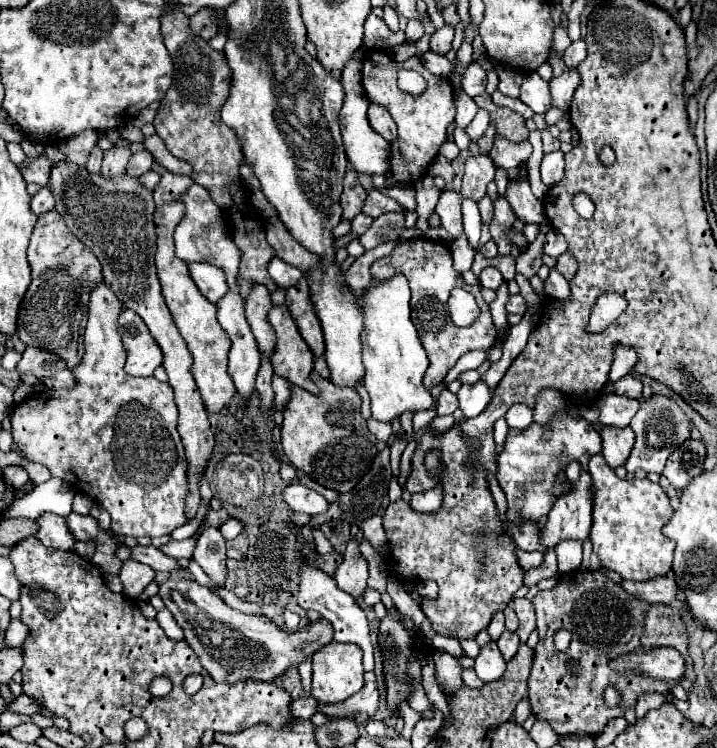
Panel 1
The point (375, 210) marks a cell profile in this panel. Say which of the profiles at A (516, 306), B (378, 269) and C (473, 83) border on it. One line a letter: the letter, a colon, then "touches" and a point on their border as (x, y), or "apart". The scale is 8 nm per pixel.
A: apart
B: apart
C: apart

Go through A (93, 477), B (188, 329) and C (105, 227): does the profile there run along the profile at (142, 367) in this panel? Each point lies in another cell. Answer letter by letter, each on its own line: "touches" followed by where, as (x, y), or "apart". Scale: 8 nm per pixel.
A: touches (125, 351)
B: apart
C: touches (148, 331)

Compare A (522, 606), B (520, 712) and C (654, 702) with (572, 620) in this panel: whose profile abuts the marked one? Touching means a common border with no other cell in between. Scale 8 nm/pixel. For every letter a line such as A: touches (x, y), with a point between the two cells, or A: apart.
A: touches (534, 613)
B: touches (530, 705)
C: touches (647, 693)

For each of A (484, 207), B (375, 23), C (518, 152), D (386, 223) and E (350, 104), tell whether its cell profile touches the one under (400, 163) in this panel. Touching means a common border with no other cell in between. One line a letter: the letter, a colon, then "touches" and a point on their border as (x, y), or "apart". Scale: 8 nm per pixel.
A: apart
B: touches (377, 48)
C: apart
D: apart
E: touches (361, 78)

